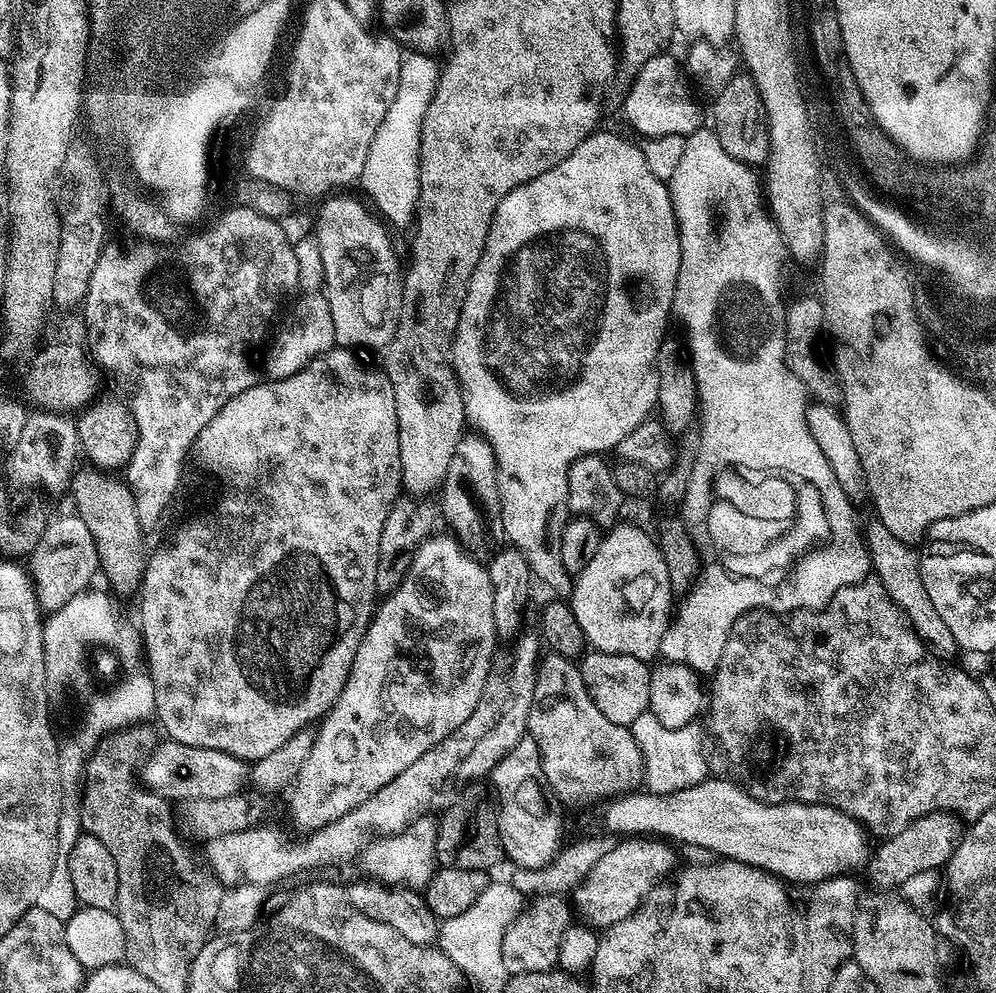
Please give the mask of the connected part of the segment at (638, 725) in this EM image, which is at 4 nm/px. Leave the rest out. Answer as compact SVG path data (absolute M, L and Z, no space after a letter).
M649 710L640 714L629 728L643 757L644 784L647 791L668 795L707 779L709 772L704 754L706 734L699 721L692 721L684 727L666 727Z

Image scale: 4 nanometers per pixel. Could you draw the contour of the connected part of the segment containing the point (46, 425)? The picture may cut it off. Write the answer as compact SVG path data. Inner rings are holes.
M34 410L27 415L18 438L11 445L6 464L7 479L14 486L43 483L52 490L58 490L69 485L77 465L76 458L80 456L80 439L75 419L66 416L65 413L49 410Z

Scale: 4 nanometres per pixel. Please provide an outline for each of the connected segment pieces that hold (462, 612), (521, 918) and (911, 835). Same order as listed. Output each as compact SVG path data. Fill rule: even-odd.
M433 534L416 549L416 553L412 555L412 565L408 567L408 572L405 573L400 584L387 593L385 600L388 601L385 604L383 601L375 609L372 621L368 624L364 635L364 641L358 646L358 654L354 654L352 669L346 678L346 686L342 686L342 694L338 694L335 706L328 711L327 716L319 721L314 750L310 750L310 758L306 758L306 766L302 766L295 785L291 789L291 792L293 791L292 816L296 819L300 830L314 829L314 822L310 822L310 808L326 808L326 788L336 788L337 820L342 814L354 810L362 802L369 800L378 790L382 790L382 786L386 786L386 782L398 778L398 774L402 774L402 770L406 770L406 766L418 762L418 758L422 758L422 754L426 754L426 750L430 750L438 742L442 742L442 738L446 738L454 730L458 730L458 726L462 726L462 722L466 722L466 718L470 718L470 714L474 714L474 706L478 706L478 698L482 698L482 690L494 667L492 655L496 652L496 639L498 639L494 622L494 590L488 577L487 567L477 557L465 552L464 545L456 539L455 535L447 535Z
M537 895L521 909L502 938L502 963L512 976L527 972L551 972L560 963L558 950L562 946L562 934L572 923L571 905L563 895Z
M931 812L910 822L906 830L887 837L880 849L867 861L868 880L876 890L900 890L908 878L923 871L937 871L947 865L962 835L961 817L951 812ZM961 824L961 828L960 828Z

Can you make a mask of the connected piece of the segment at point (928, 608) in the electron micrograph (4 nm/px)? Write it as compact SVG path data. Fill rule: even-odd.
M879 522L873 523L873 528L864 532L866 548L870 555L871 569L880 584L886 590L890 599L903 611L912 628L919 634L925 645L933 646L942 638L949 637L949 627L939 617L934 602L926 592L925 583L922 582L920 558L917 549L908 545L890 534Z

